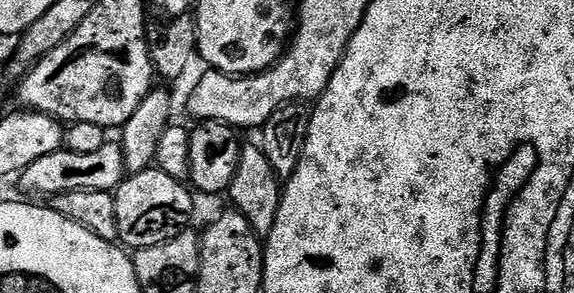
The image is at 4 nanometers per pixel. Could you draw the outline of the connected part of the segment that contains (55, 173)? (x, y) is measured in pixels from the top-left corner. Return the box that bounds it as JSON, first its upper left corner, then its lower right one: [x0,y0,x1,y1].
[18,143,124,199]

